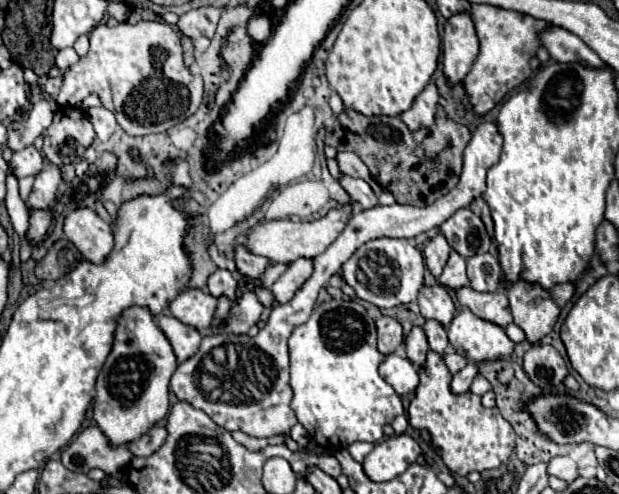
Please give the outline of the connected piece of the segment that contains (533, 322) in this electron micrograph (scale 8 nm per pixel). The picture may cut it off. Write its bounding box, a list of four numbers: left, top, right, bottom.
[507,281,573,345]

